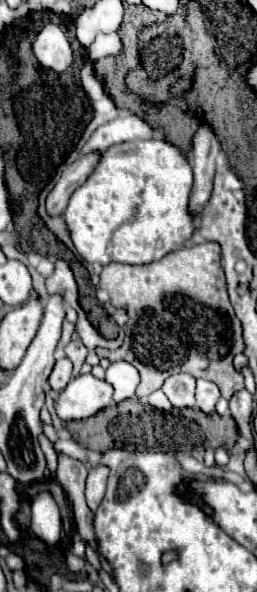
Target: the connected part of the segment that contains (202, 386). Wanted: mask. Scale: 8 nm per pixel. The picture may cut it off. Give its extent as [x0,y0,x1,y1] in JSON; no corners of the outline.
[195,380,219,414]

